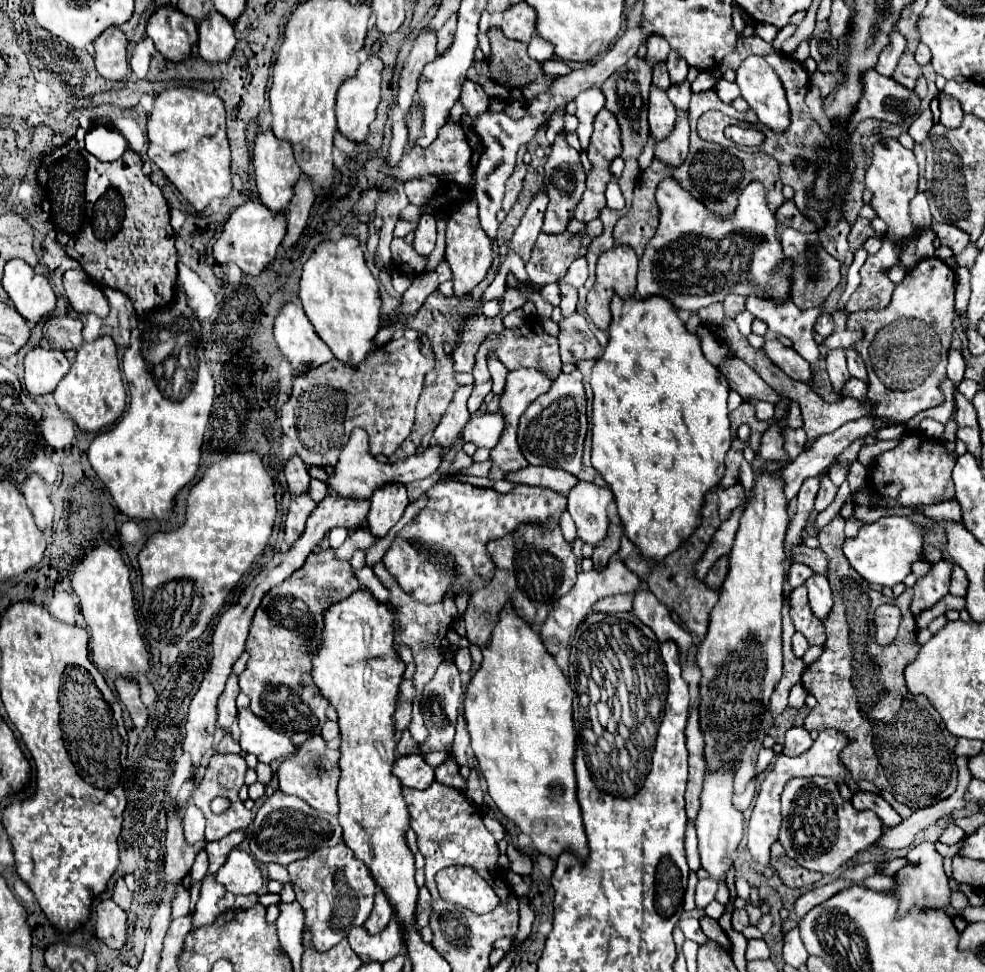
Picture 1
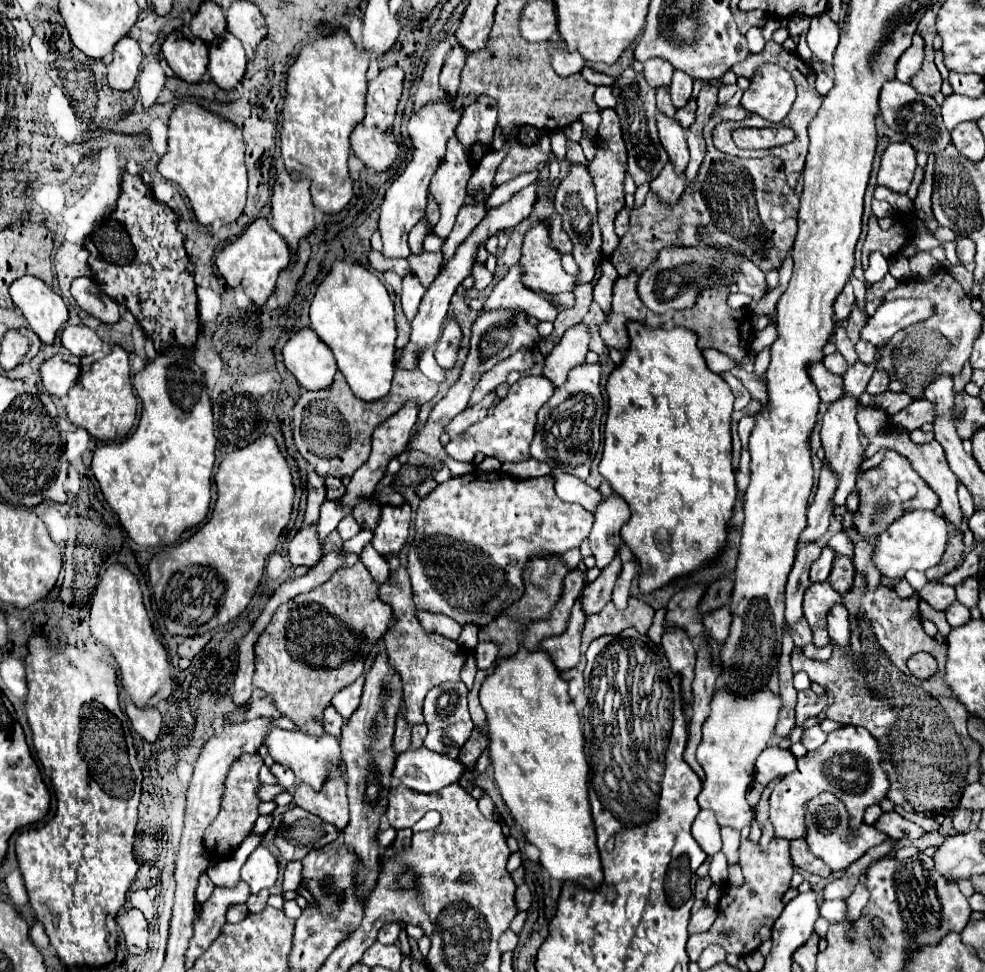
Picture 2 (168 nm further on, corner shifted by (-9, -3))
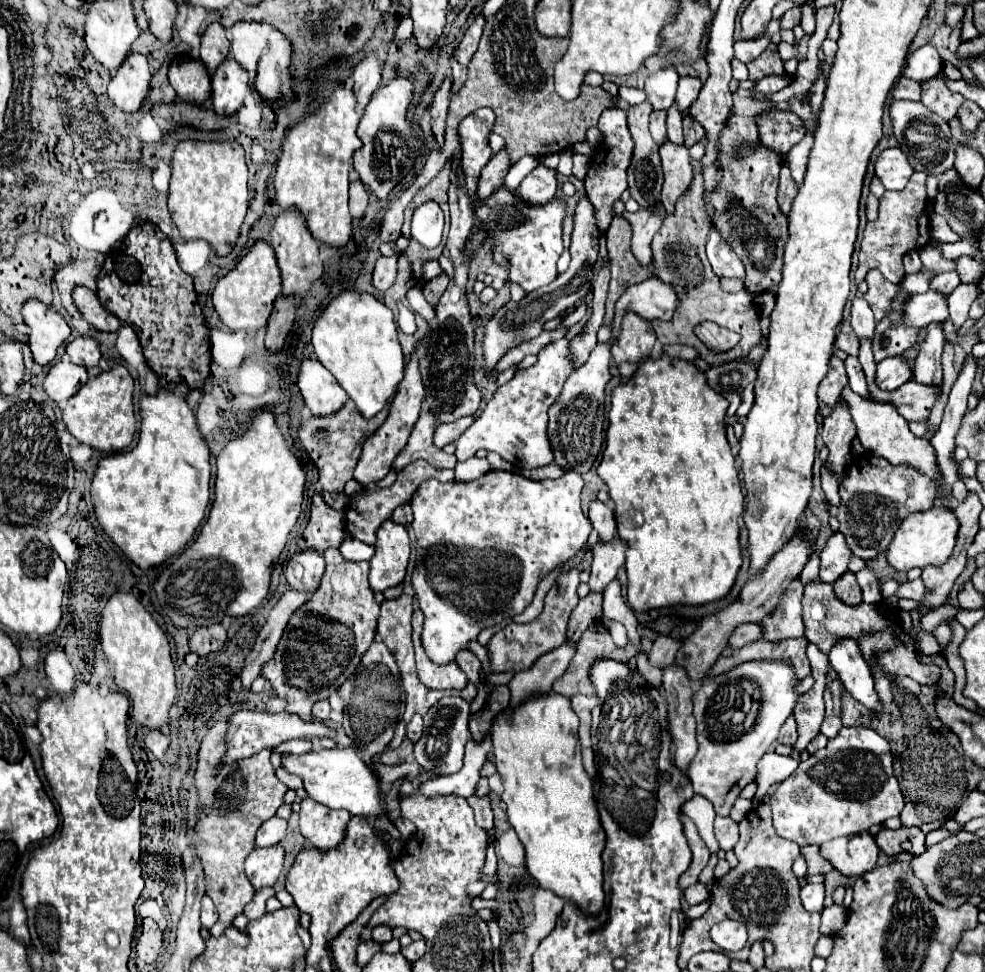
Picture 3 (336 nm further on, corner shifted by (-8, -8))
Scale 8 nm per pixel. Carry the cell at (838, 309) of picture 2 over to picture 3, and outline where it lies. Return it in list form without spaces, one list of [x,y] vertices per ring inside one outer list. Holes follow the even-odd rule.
[[[855,298],[853,306],[851,306],[851,316],[849,316],[851,328],[857,334],[859,340],[863,338],[873,338],[873,330],[875,330],[875,318],[873,312],[869,308],[869,304],[863,298]]]

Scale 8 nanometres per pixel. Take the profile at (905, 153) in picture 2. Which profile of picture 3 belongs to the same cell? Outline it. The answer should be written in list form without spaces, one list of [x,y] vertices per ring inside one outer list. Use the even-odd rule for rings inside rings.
[[[895,146],[887,148],[877,156],[875,162],[875,174],[881,178],[887,190],[903,190],[907,180],[913,174],[911,164],[907,162],[905,154]]]

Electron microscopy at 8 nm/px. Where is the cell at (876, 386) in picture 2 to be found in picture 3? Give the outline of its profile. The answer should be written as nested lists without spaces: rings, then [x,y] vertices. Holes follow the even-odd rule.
[[[903,356],[885,358],[877,364],[877,386],[881,390],[895,390],[913,378],[913,370]]]

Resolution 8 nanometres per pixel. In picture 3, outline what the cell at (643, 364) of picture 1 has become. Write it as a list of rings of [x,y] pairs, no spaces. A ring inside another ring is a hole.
[[[659,356],[657,360],[647,358],[639,364],[639,370],[635,376],[613,390],[611,400],[611,412],[609,412],[609,430],[607,430],[607,446],[601,458],[601,464],[597,468],[597,474],[605,480],[609,486],[609,496],[615,502],[615,520],[617,520],[617,536],[627,544],[627,602],[635,612],[647,612],[667,606],[703,606],[711,604],[715,600],[725,598],[735,580],[737,572],[741,568],[741,546],[739,546],[739,516],[743,514],[743,494],[741,494],[741,482],[735,468],[735,458],[731,454],[727,436],[725,436],[725,412],[727,412],[727,400],[719,394],[715,394],[705,380],[705,374],[699,372],[691,362],[685,360],[671,360],[669,356]],[[637,518],[643,518],[643,522],[637,522]]]

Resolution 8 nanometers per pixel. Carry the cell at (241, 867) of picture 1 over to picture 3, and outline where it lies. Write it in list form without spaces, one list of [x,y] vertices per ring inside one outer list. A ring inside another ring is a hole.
[[[281,844],[267,846],[267,848],[255,848],[247,860],[245,860],[245,874],[249,882],[255,886],[255,890],[273,886],[281,874],[283,868],[283,856],[285,850]]]

